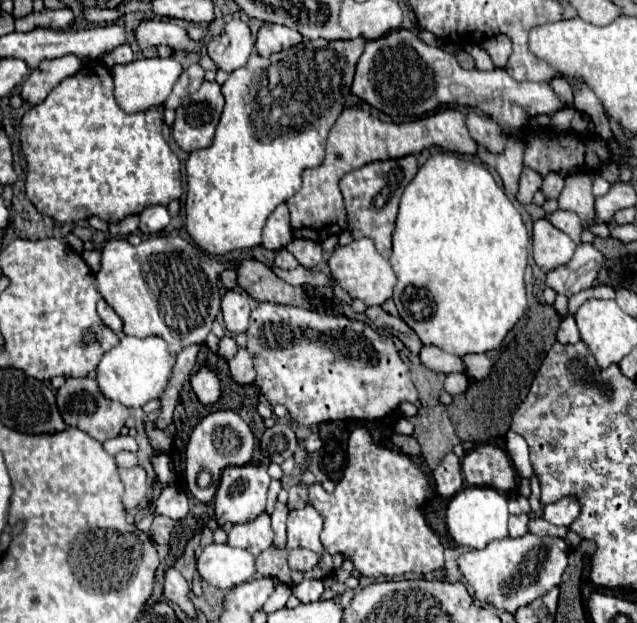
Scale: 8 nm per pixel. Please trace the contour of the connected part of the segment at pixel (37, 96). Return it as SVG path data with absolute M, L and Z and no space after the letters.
M73 54L43 60L37 70L29 74L21 88L21 97L31 105L37 105L47 98L47 94L63 80L73 76L81 68L81 60Z

